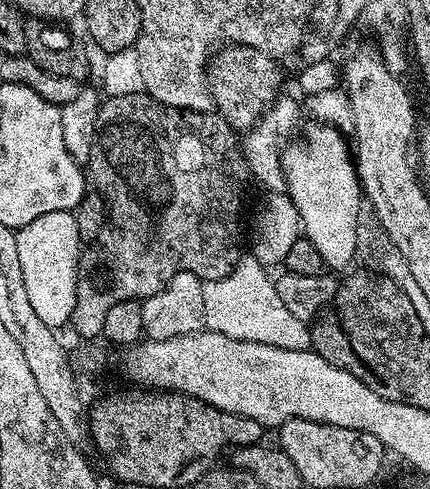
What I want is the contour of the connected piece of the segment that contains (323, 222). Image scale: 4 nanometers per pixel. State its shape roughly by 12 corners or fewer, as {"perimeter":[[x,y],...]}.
{"perimeter":[[312,123],[280,154],[284,184],[325,270],[360,245],[350,141]]}

